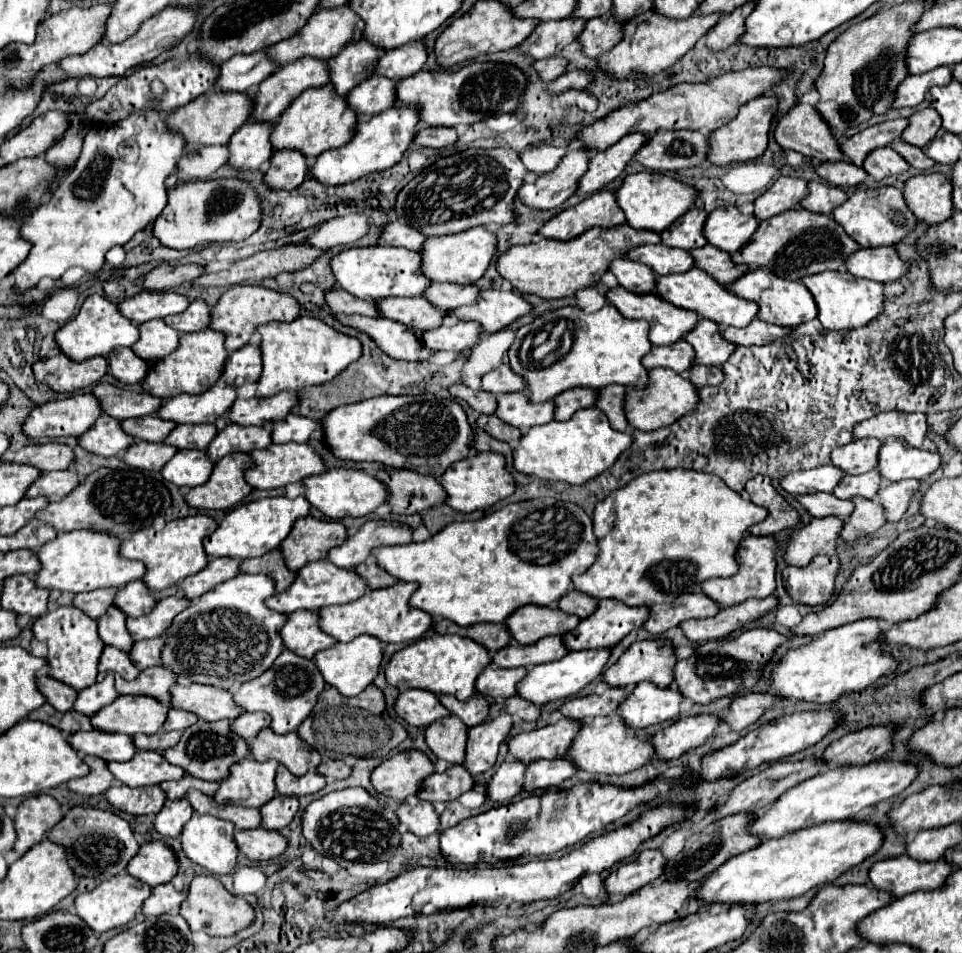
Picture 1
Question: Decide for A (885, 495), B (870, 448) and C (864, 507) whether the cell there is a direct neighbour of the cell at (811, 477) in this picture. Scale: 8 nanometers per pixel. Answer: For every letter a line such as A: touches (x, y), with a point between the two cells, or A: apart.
A: apart
B: touches (838, 467)
C: apart

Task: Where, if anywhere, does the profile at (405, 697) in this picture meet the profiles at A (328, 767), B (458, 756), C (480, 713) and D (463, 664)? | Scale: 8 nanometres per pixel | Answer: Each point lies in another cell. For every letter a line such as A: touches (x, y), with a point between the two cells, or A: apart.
A: apart
B: touches (435, 721)
C: touches (443, 705)
D: touches (421, 688)

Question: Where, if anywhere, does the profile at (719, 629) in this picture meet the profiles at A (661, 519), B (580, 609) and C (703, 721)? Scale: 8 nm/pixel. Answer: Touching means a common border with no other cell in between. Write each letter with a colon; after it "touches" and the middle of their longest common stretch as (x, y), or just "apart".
A: apart
B: apart
C: apart

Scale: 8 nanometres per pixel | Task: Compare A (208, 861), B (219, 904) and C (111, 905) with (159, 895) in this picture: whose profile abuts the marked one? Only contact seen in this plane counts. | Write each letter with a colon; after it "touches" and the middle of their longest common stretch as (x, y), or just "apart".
A: apart
B: touches (183, 901)
C: touches (145, 899)

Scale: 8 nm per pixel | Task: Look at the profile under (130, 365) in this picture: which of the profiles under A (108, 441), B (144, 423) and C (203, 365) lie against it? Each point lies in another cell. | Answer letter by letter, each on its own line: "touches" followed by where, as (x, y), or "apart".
A: apart
B: apart
C: touches (147, 372)

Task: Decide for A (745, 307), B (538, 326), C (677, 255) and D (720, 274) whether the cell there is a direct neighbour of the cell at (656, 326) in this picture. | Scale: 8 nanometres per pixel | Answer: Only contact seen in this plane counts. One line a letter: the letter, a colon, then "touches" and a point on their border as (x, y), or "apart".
A: touches (675, 305)
B: touches (633, 319)
C: apart
D: apart

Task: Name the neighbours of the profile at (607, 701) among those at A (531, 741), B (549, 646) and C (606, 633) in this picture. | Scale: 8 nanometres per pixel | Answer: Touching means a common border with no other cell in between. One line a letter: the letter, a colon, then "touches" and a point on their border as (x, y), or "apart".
A: touches (572, 718)
B: apart
C: apart

